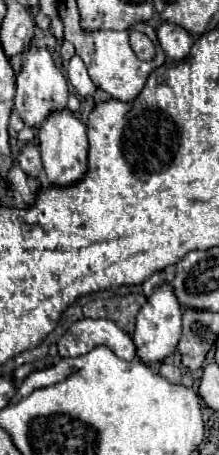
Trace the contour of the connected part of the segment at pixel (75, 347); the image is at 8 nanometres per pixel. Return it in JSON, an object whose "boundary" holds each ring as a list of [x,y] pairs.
{"boundary":[[[80,319],[58,341],[60,357],[78,357],[90,353],[94,347],[104,345],[112,349],[120,359],[134,361],[136,345],[128,333],[124,333],[110,319]]]}

